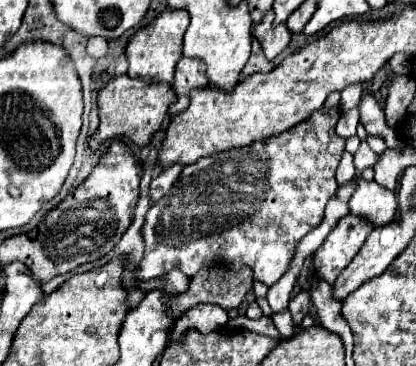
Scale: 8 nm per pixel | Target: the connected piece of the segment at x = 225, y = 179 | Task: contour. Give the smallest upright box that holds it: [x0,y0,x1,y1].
[136,107,346,287]

